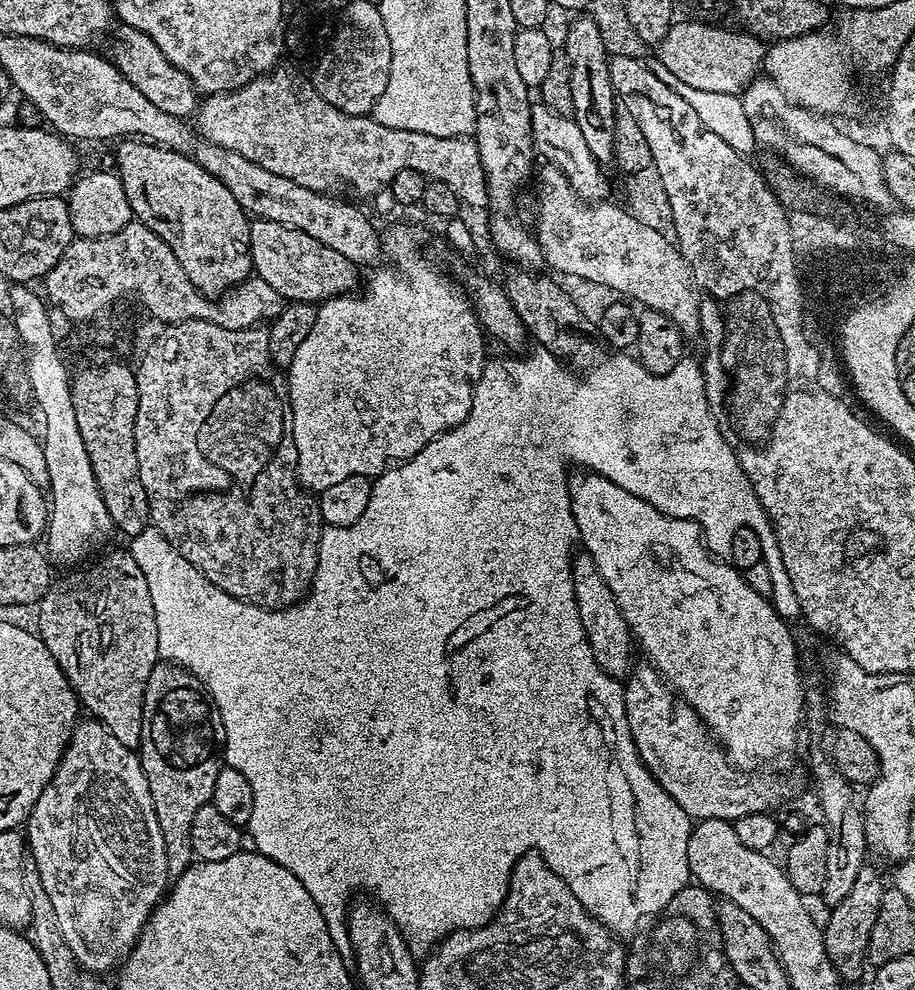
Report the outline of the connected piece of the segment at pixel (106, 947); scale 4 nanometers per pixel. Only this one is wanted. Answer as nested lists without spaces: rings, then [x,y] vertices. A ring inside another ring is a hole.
[[[84,718],[76,725],[72,731],[70,742],[62,754],[62,758],[56,764],[54,778],[38,794],[38,802],[34,802],[32,813],[28,815],[26,821],[26,844],[30,849],[31,863],[35,864],[38,870],[38,878],[42,878],[42,886],[46,890],[46,898],[50,898],[50,903],[54,906],[54,914],[58,917],[58,930],[62,938],[70,946],[74,954],[77,965],[88,974],[108,974],[117,966],[124,963],[132,947],[135,946],[144,924],[152,917],[156,905],[164,899],[166,889],[170,884],[170,877],[166,870],[166,850],[162,846],[162,830],[158,830],[158,814],[154,814],[154,802],[150,798],[150,786],[146,786],[146,774],[140,765],[140,757],[129,746],[122,745],[114,734],[100,720],[95,718]]]

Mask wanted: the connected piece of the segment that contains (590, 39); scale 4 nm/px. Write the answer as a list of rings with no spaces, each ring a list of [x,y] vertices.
[[[580,14],[568,28],[564,36],[562,50],[570,62],[570,98],[574,98],[572,119],[576,121],[578,130],[582,130],[586,146],[590,146],[590,154],[601,166],[613,163],[616,155],[616,109],[618,97],[610,82],[610,55],[603,45],[602,34],[598,22],[591,15]]]

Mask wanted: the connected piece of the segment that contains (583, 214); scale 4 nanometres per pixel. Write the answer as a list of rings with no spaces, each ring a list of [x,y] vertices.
[[[550,163],[543,167],[534,176],[534,239],[540,246],[543,263],[548,263],[553,273],[577,276],[588,284],[601,284],[612,292],[625,292],[629,301],[638,300],[645,309],[666,314],[684,335],[696,334],[700,326],[700,291],[675,241],[667,233],[638,222],[631,211],[623,212],[609,202],[583,200],[572,189],[562,170]]]

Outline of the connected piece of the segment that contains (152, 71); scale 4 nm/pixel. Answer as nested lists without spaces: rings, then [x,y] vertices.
[[[120,26],[115,32],[111,37],[113,40],[110,59],[124,75],[126,82],[130,82],[130,86],[135,86],[140,93],[146,94],[146,98],[150,98],[150,102],[154,102],[158,110],[181,118],[191,117],[198,107],[198,93],[192,79],[175,68],[151,38],[137,28]]]

